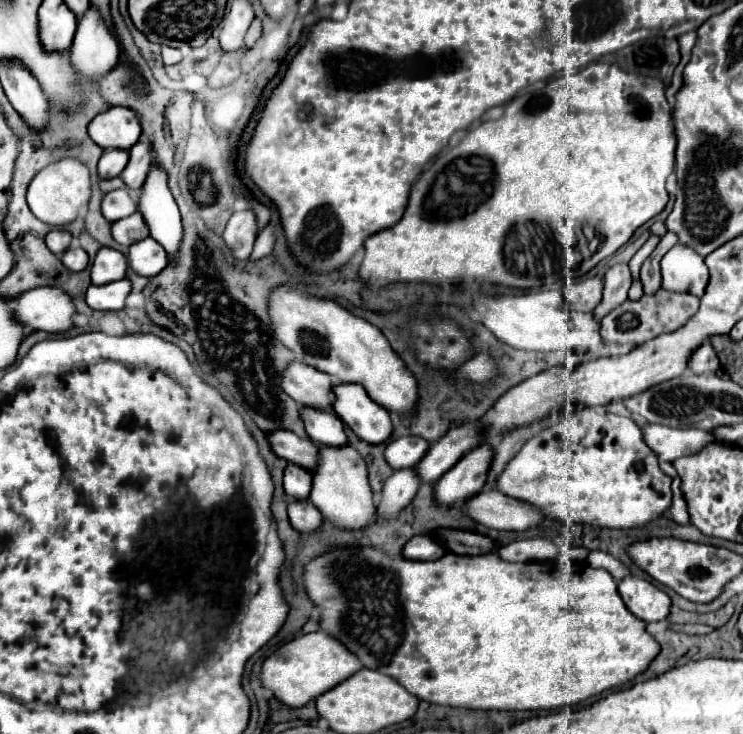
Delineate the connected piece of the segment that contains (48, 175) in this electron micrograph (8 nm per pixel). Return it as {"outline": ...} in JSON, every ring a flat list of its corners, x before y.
{"outline":[[61,158,51,164,47,164,41,172,35,174,27,188,27,204,31,212,53,226,65,226,77,218,79,206,87,204,91,196,91,182,89,182,89,170,83,162,77,158]]}

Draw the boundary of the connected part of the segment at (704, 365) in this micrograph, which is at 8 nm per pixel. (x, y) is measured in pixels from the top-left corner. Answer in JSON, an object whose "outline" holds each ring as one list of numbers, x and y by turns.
{"outline":[[703,342,697,350,693,350,693,354,689,356,689,364,687,364,695,374,703,374,703,372,717,372,719,370,719,358,713,350,713,346,709,342]]}

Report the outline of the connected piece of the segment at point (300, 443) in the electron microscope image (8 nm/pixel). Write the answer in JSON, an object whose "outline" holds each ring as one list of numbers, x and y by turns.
{"outline":[[271,432,269,442,273,444,273,450,277,456,315,472,319,466,319,446,315,446,307,438,299,438,293,432]]}

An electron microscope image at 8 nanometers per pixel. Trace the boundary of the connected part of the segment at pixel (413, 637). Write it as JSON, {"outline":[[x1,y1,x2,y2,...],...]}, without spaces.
{"outline":[[373,548,333,550,333,552,327,552,323,558,313,560,313,564,305,568,305,588,309,592,309,598,323,608,319,616,321,630,333,636,339,636,339,640,343,640,347,648,359,656,365,668,379,670,387,676,393,676,417,698,433,702,433,704,443,704,443,706,471,708,471,710,559,710,565,706,581,704,587,698,599,696,607,690,613,690,617,686,631,682,635,676,643,674,661,652,659,642,645,630,647,624,641,622,635,614,631,614,625,608,617,592,617,582,611,578,611,574,605,570,591,568,587,564,575,564,575,562,513,564,513,562,501,560,497,552,479,554,479,556,459,556,459,554,447,552,439,560,413,562,405,558,385,556,383,552,377,552]]}

